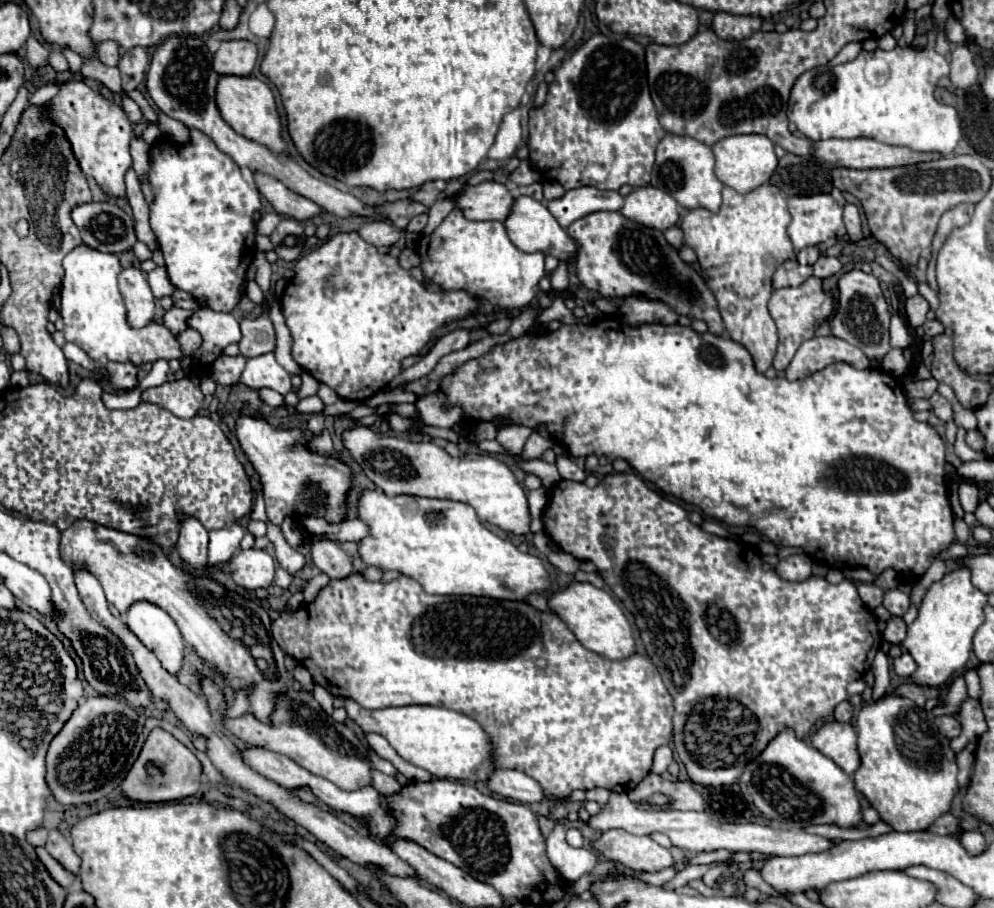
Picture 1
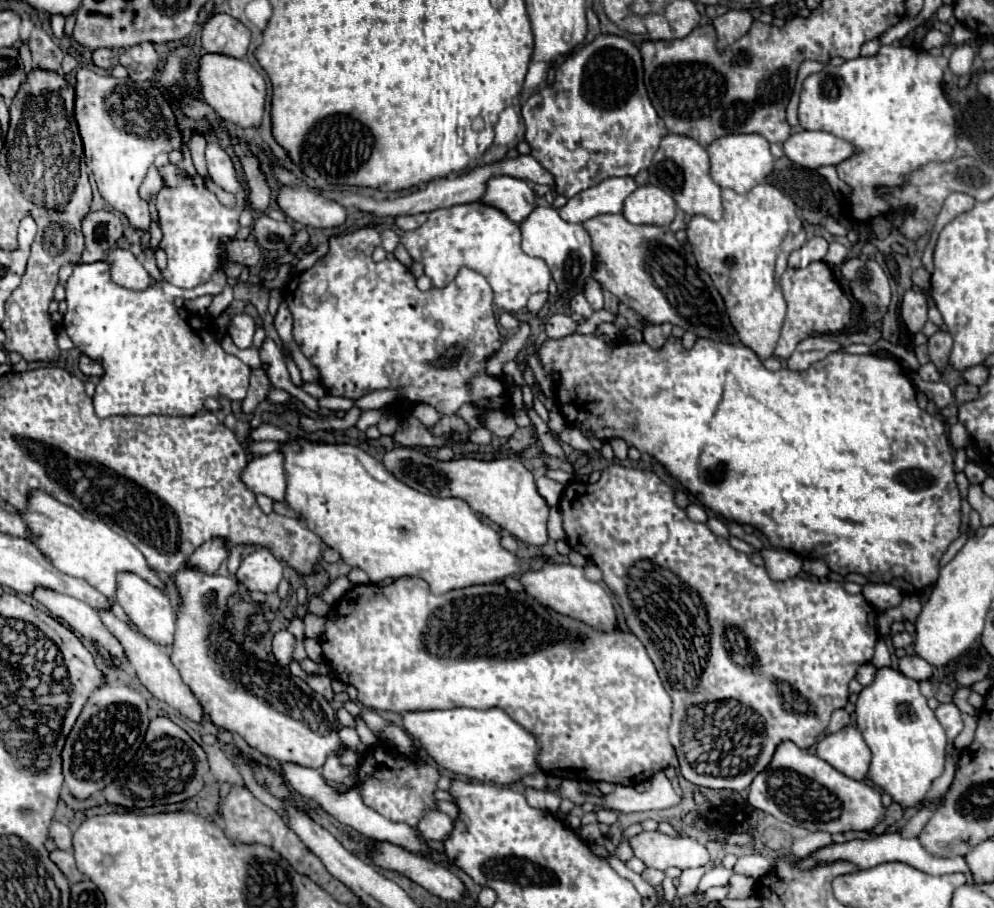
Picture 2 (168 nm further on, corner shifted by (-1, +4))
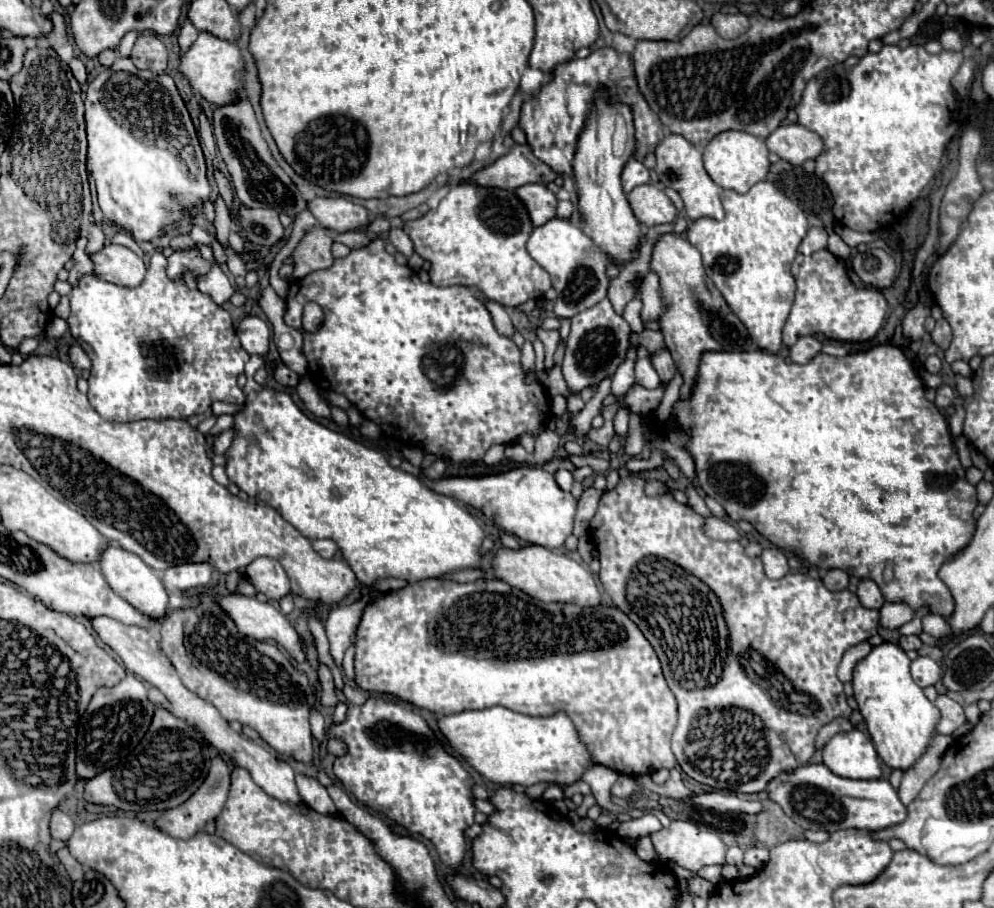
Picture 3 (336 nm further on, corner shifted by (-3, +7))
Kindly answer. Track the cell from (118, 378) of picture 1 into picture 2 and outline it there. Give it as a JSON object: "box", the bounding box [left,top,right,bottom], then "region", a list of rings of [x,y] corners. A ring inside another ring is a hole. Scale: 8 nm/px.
{"box":[79,356,103,376],"region":[[[81,356],[81,360],[79,360],[79,368],[81,368],[81,372],[85,374],[85,376],[103,376],[103,366],[99,364],[99,362],[95,362],[95,360],[91,360],[89,356]]]}

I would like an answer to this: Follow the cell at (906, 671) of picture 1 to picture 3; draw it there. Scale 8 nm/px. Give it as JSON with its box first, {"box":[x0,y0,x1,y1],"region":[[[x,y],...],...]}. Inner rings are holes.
{"box":[911,657,941,687],"region":[[[919,657],[911,663],[911,675],[919,687],[929,687],[941,679],[941,669],[931,657]]]}

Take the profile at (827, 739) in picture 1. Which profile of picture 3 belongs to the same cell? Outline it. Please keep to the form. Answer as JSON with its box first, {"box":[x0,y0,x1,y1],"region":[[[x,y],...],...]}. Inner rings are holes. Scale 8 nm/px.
{"box":[823,729,881,779],"region":[[[859,729],[837,733],[823,749],[823,763],[839,777],[879,779],[881,761],[867,735]]]}

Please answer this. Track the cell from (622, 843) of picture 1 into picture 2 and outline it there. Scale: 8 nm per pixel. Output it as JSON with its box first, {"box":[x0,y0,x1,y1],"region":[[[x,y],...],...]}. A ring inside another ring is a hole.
{"box":[629,832,709,870],"region":[[[641,832],[629,838],[629,846],[647,868],[667,870],[677,866],[685,870],[705,866],[709,862],[709,852],[705,846],[685,836],[671,838],[661,832]]]}

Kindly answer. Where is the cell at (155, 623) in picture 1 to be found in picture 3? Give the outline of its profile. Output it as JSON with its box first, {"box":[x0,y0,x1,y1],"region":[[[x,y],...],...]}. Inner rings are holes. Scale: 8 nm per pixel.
{"box":[99,545,167,617],"region":[[[107,545],[107,549],[103,551],[103,557],[99,559],[99,569],[105,581],[111,585],[111,589],[119,597],[129,601],[133,607],[137,607],[141,613],[151,615],[151,617],[163,617],[167,613],[167,591],[161,579],[157,577],[157,573],[149,565],[145,565],[139,555],[129,553],[115,545]]]}

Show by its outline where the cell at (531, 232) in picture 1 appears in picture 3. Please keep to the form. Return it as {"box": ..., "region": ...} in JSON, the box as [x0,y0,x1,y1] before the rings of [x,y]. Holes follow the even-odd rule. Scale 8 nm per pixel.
{"box":[527,217,607,319],"region":[[[555,217],[545,225],[535,227],[527,243],[527,251],[551,275],[553,287],[557,291],[555,315],[559,319],[571,319],[573,315],[593,307],[603,297],[607,297],[607,257],[601,255],[601,251],[593,247],[593,241],[579,227],[571,225],[571,221]]]}

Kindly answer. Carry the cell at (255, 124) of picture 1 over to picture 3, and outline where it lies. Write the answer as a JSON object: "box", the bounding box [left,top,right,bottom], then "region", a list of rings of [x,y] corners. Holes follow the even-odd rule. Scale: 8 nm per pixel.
{"box":[179,31,243,105],"region":[[[201,31],[195,43],[179,57],[179,71],[189,81],[191,89],[197,91],[203,99],[213,105],[227,105],[237,101],[237,89],[241,87],[239,79],[243,75],[243,57],[235,43]]]}

